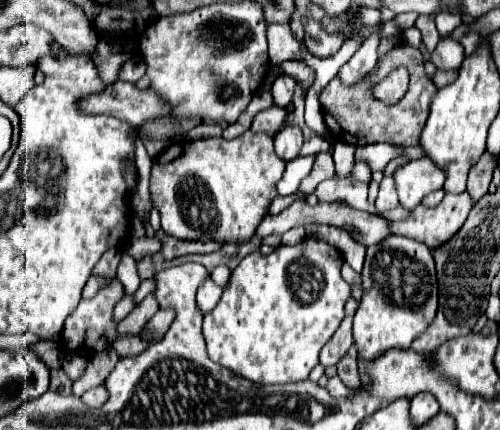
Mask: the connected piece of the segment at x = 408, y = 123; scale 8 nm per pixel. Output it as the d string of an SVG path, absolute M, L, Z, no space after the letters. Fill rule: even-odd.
M400 43L394 51L390 51L386 57L378 61L378 69L374 69L366 79L358 81L352 87L344 87L338 79L332 79L326 89L320 95L322 115L330 129L330 135L338 141L350 143L350 145L362 145L362 143L394 143L394 145L418 145L420 131L426 125L430 101L436 95L438 87L432 83L432 79L424 73L424 57L422 51L416 47L410 47L406 43ZM396 67L406 67L410 73L410 85L406 95L394 103L388 105L372 95L376 83L386 79L390 71Z

